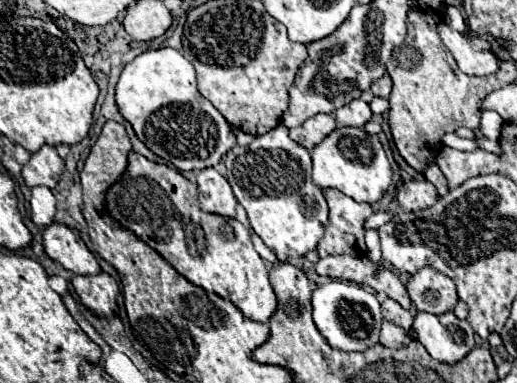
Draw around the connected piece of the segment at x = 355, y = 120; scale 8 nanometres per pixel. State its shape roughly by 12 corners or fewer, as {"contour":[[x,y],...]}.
{"contour":[[353,99],[335,111],[339,125],[363,127],[371,119],[365,101]]}

